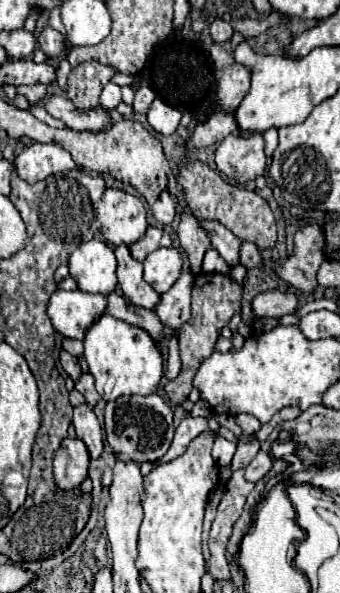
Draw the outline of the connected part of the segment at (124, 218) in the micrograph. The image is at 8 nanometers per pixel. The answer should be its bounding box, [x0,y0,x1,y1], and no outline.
[98,188,148,246]

